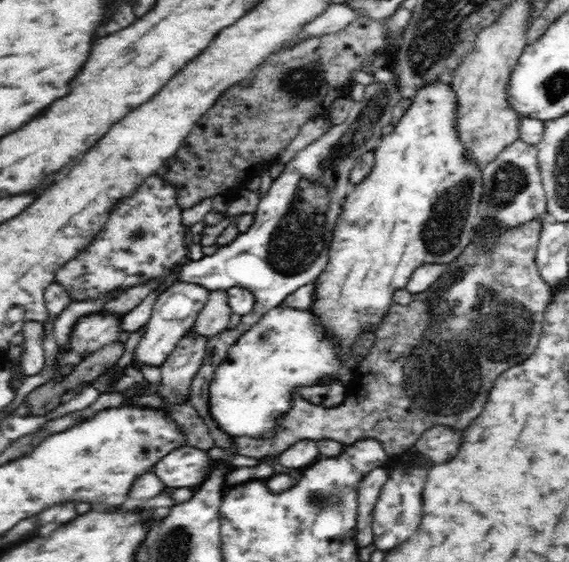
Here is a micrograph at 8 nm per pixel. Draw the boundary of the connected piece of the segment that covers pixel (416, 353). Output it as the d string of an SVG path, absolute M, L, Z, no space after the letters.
M479 217L469 246L450 263L450 269L439 277L439 281L427 291L413 293L409 305L395 303L390 308L386 320L377 329L369 355L353 372L348 398L339 406L326 409L308 402L298 391L293 392L291 409L279 417L274 432L267 437L232 436L234 453L261 460L276 457L303 439L333 439L343 445L375 439L383 444L387 454L398 454L410 448L427 428L435 424L463 430L485 407L489 391L501 371L523 363L535 351L553 296L553 289L541 279L536 268L542 224L539 219L531 219L521 227L505 227L502 223L492 224Z

